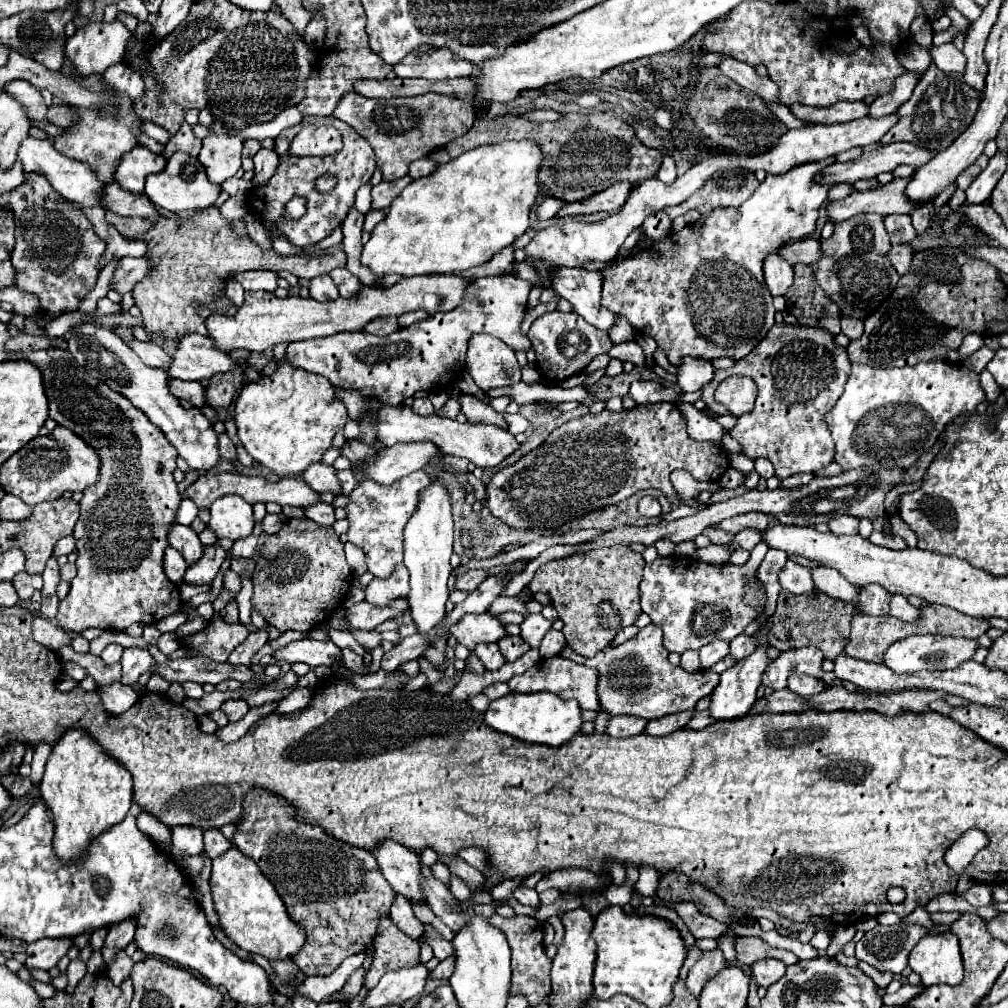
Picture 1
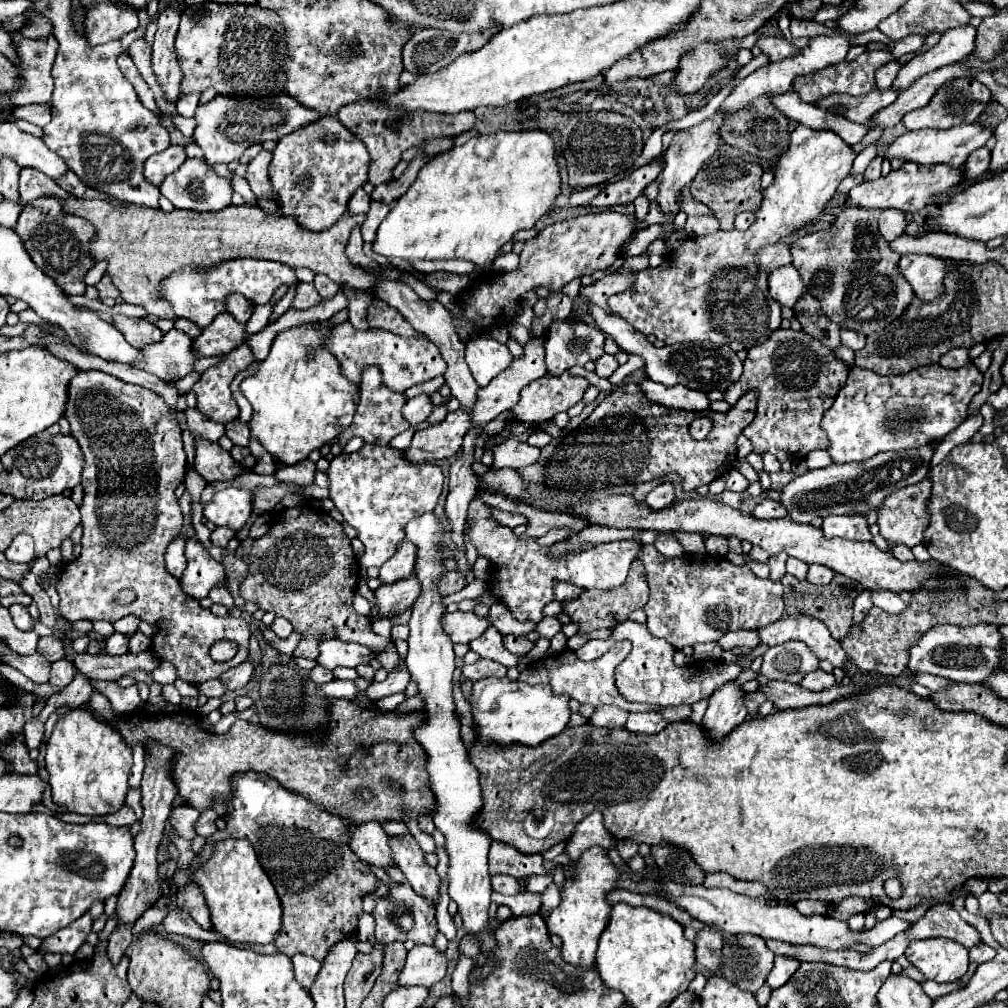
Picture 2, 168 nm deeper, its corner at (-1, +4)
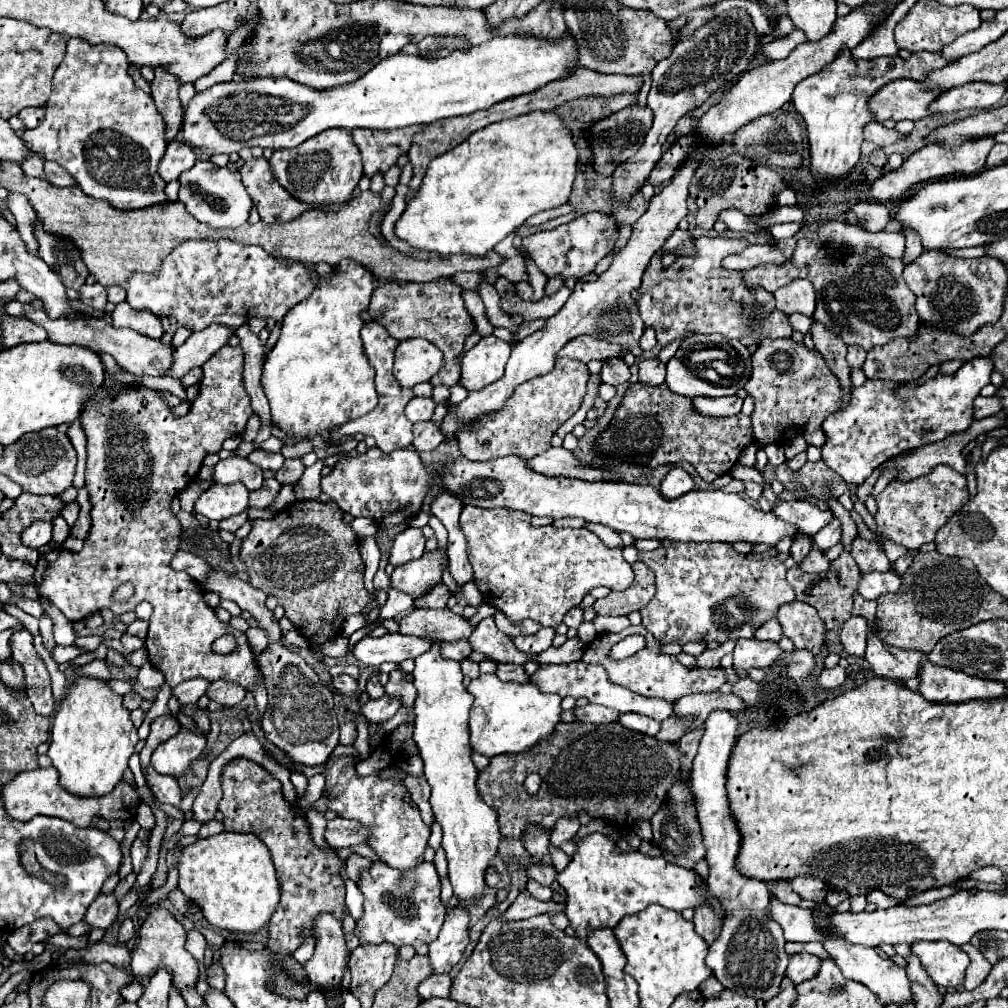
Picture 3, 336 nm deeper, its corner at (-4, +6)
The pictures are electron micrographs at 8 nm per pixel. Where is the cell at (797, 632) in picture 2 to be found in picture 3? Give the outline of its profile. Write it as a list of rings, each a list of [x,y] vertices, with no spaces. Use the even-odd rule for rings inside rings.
[[[799,600],[783,604],[777,614],[783,634],[795,642],[797,648],[805,648],[817,654],[825,644],[825,624],[813,606]]]

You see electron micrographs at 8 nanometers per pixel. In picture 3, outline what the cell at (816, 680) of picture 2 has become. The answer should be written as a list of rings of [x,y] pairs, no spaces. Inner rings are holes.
[[[841,666],[825,668],[817,680],[819,680],[821,688],[827,688],[827,690],[839,688],[845,682],[845,668],[841,668]]]

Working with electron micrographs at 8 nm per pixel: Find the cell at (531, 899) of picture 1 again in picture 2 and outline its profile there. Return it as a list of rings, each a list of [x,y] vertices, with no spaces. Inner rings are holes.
[[[492,876],[492,888],[500,894],[508,894],[508,896],[516,896],[516,894],[522,894],[522,886],[520,886],[520,880],[512,878],[512,876]]]

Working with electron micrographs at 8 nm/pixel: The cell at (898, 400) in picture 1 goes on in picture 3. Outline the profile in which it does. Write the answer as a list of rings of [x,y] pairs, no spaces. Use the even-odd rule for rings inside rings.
[[[991,358],[971,360],[955,374],[937,374],[917,388],[891,380],[867,380],[863,386],[853,388],[851,404],[845,410],[837,410],[823,422],[827,434],[823,446],[825,464],[839,472],[845,482],[863,484],[873,470],[889,458],[909,448],[919,448],[965,432],[973,422],[973,400],[979,396],[981,388],[989,384],[993,368]]]

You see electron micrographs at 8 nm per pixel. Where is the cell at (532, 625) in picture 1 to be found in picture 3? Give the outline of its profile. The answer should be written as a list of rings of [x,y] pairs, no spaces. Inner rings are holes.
[[[575,606],[571,608],[567,614],[565,614],[565,620],[563,620],[569,628],[577,628],[581,622],[583,622],[583,608]]]

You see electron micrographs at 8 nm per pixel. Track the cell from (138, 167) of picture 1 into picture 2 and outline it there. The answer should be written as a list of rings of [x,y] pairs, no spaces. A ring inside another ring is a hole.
[[[168,146],[164,152],[158,152],[150,156],[148,162],[144,162],[144,178],[152,184],[160,184],[164,176],[178,170],[184,160],[186,154],[182,146]]]

